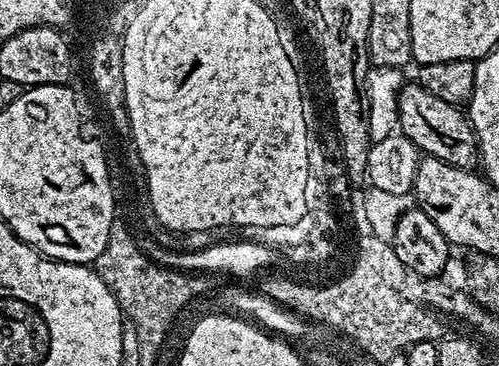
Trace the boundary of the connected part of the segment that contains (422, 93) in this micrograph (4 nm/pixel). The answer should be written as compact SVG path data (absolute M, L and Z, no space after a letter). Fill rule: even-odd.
M411 83L400 88L397 108L398 132L407 136L420 154L436 157L462 169L471 169L479 161L479 140L475 138L475 128L471 126L470 116L460 106L445 103L445 99L437 99L437 95L425 91L425 87Z

